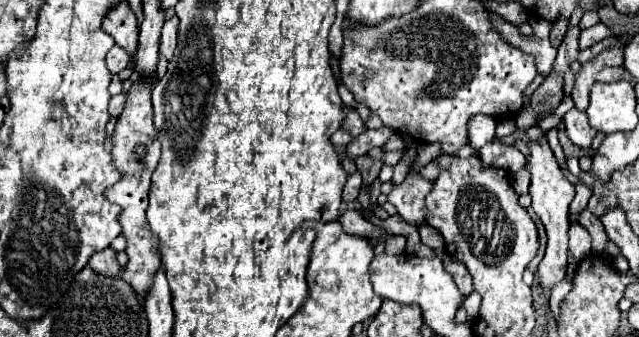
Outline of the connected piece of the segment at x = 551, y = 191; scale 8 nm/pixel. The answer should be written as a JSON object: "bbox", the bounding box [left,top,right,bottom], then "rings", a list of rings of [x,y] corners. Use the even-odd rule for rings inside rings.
{"bbox":[528,137,574,291],"rings":[[[542,137],[538,143],[528,143],[530,145],[530,161],[528,161],[528,169],[532,173],[532,181],[530,181],[530,197],[532,197],[532,209],[536,211],[538,219],[542,221],[544,229],[546,229],[546,255],[538,265],[538,275],[540,275],[540,287],[542,291],[552,291],[554,285],[558,285],[564,277],[566,277],[566,267],[568,267],[568,229],[570,229],[570,221],[568,221],[568,207],[574,199],[574,185],[564,177],[564,173],[560,171],[560,165],[552,153],[552,149],[546,143],[546,137]]]}

